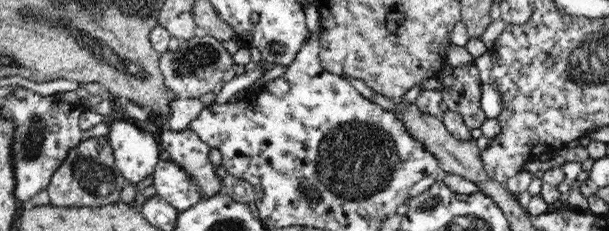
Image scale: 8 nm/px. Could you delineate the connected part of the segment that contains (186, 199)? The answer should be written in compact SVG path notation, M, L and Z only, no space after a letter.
M160 159L154 168L153 176L153 187L157 195L176 210L188 210L205 198L189 173L171 160Z

